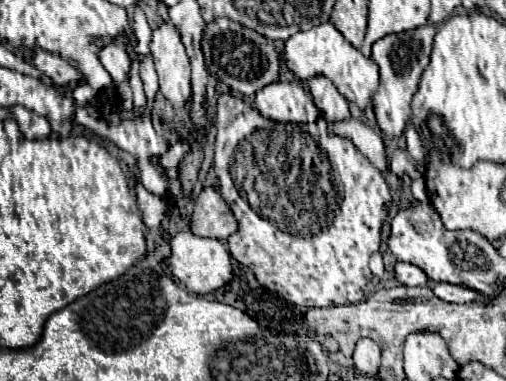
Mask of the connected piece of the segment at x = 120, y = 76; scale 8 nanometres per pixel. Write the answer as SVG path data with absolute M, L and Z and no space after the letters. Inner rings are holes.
M107 42L101 50L99 50L99 60L103 64L103 68L111 74L113 82L123 82L129 76L129 54L125 52L123 44L117 42Z

